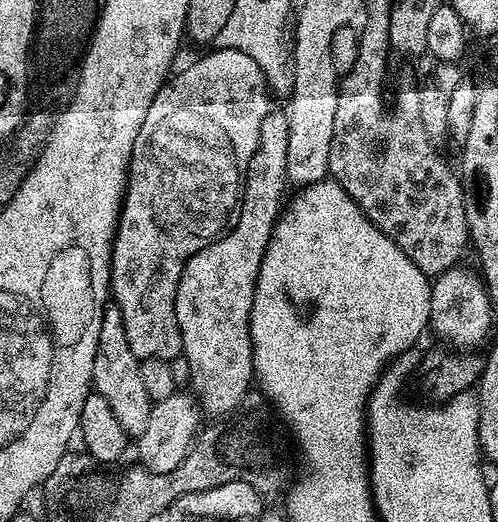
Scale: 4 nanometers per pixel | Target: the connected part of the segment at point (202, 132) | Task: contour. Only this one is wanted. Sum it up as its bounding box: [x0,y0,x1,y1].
[111,49,273,361]

